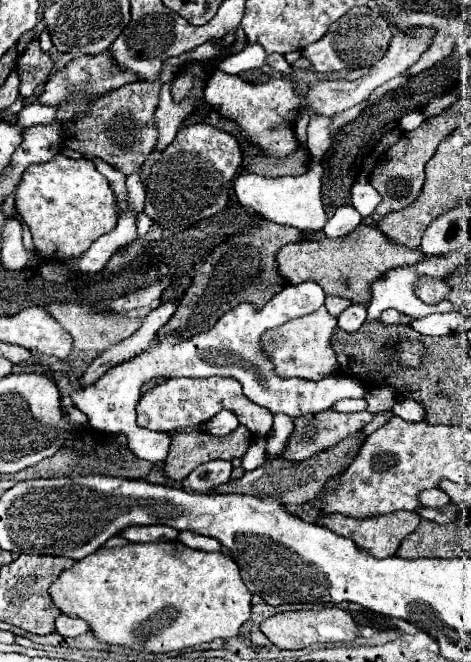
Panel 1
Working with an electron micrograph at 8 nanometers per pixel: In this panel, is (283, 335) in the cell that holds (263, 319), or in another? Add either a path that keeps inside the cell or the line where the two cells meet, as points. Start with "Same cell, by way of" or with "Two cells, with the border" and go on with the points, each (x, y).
Two cells, with the border (315, 312), (307, 316), (294, 318), (277, 328), (266, 330), (262, 334), (260, 346), (267, 359), (273, 364), (275, 374)

